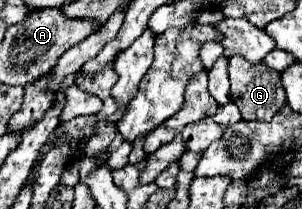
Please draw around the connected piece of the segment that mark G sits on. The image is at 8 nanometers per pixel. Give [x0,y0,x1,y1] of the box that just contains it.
[229,57,285,121]

